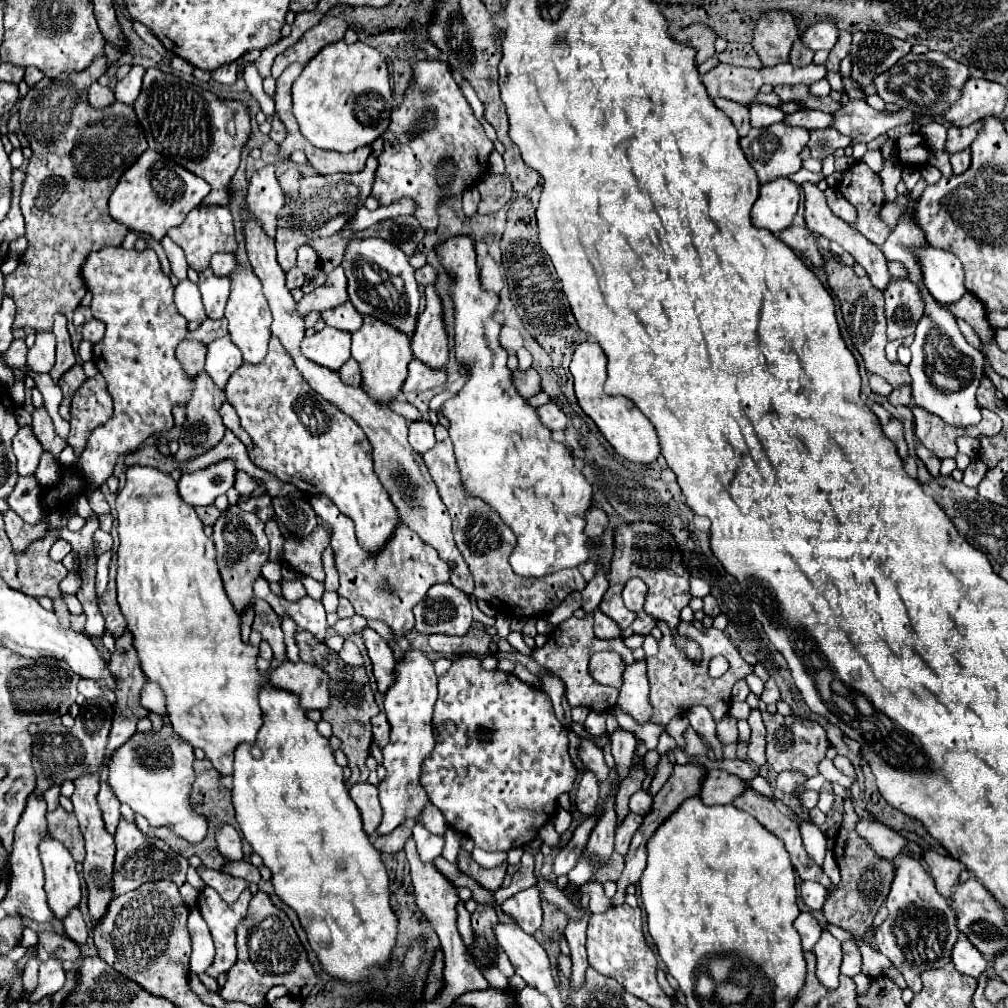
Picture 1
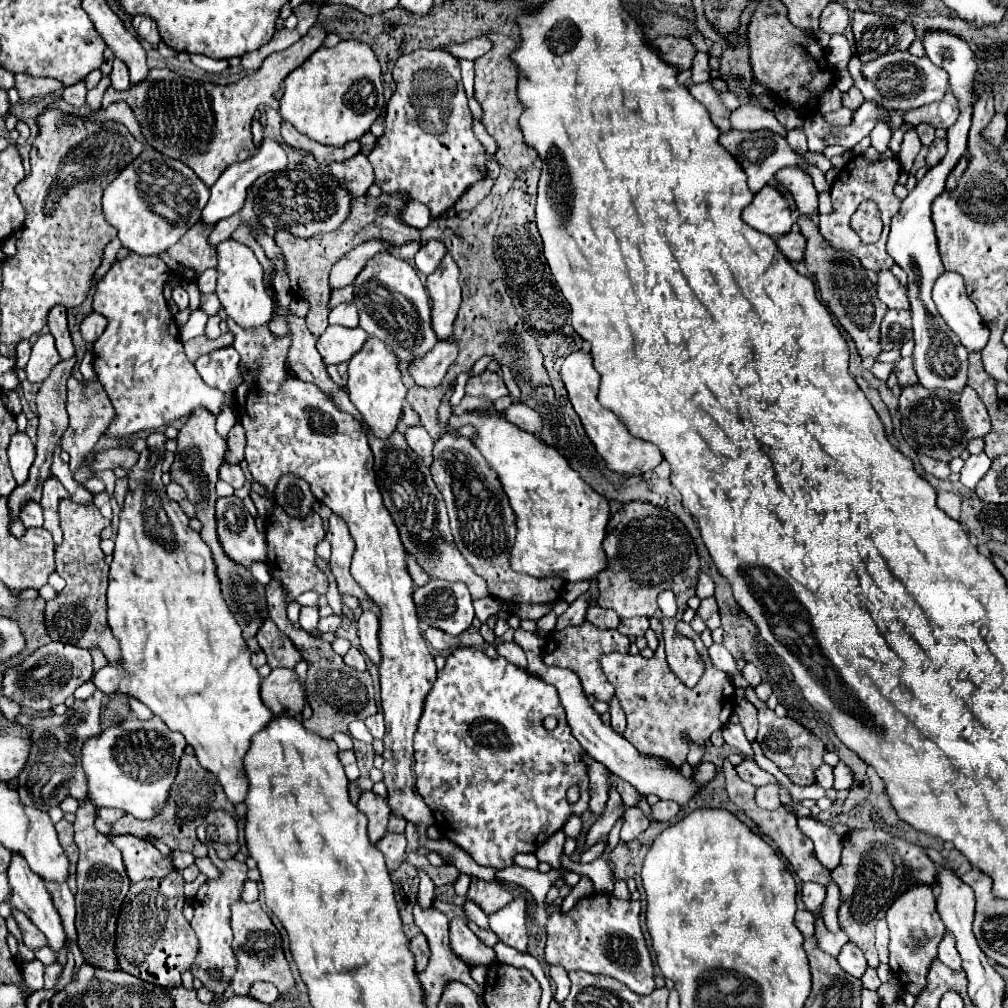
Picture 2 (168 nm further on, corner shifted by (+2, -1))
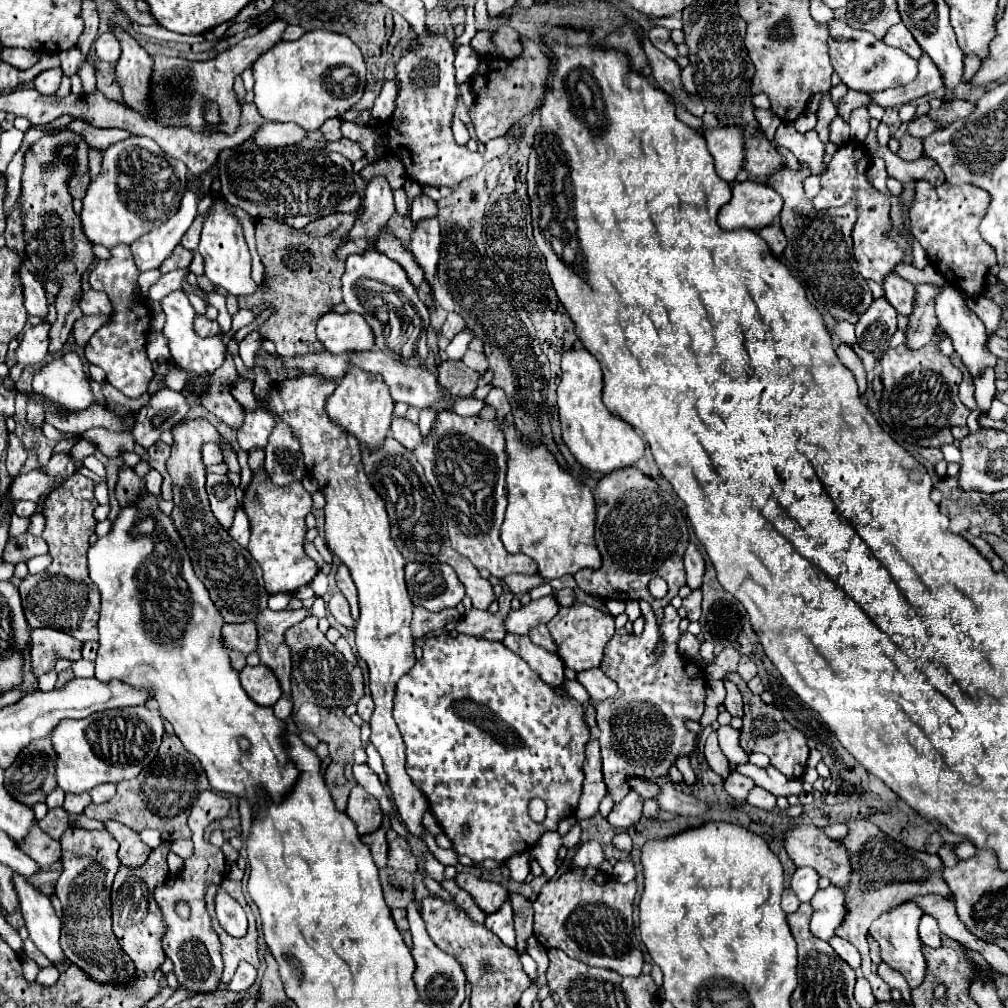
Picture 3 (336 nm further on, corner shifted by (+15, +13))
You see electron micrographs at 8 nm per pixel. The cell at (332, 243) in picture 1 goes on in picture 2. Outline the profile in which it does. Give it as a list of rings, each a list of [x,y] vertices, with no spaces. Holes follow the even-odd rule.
[[[365,194],[365,196],[353,200],[349,218],[335,232],[319,234],[319,236],[309,238],[309,240],[295,238],[287,230],[279,230],[275,234],[275,242],[287,260],[287,276],[291,282],[293,296],[309,302],[309,312],[305,316],[305,322],[307,322],[307,328],[315,336],[321,336],[325,332],[325,328],[329,326],[327,324],[327,316],[331,312],[331,306],[329,306],[329,300],[331,300],[329,272],[331,272],[333,264],[345,252],[353,250],[355,246],[359,246],[371,238],[381,238],[381,240],[385,240],[397,248],[409,240],[419,240],[419,230],[401,220],[401,210],[407,206],[407,202],[409,202],[409,196],[385,196],[385,194],[381,194],[381,196],[373,198],[373,196]]]

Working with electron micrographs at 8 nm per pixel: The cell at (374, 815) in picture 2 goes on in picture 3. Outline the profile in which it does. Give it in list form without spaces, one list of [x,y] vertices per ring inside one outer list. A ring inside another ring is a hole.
[[[356,784],[350,792],[346,814],[356,822],[360,834],[374,832],[382,826],[382,810],[374,796],[370,796],[360,784]]]

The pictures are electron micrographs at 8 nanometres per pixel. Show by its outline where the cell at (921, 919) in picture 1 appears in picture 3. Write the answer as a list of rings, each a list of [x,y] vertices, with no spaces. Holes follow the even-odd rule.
[[[906,900],[906,902],[892,906],[884,914],[880,914],[870,926],[870,934],[880,942],[882,960],[890,968],[898,970],[908,980],[910,988],[916,988],[922,982],[924,970],[926,970],[926,962],[922,956],[922,942],[918,938],[918,922],[920,922],[922,914],[924,914],[924,910],[920,906],[916,906],[914,900]]]

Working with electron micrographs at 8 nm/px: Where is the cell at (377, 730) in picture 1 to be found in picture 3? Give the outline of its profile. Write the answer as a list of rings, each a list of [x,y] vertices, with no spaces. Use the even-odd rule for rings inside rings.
[[[366,694],[364,698],[360,698],[358,702],[358,714],[364,722],[370,722],[370,716],[372,716],[372,710],[374,710],[374,702],[370,698],[370,694]]]

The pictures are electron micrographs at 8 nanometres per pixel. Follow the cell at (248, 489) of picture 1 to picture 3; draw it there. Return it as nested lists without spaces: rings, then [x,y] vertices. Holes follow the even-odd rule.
[[[204,444],[202,446],[202,462],[206,464],[206,466],[210,466],[210,464],[222,464],[224,462],[224,456],[222,456],[222,452],[220,452],[220,446],[218,444]]]

